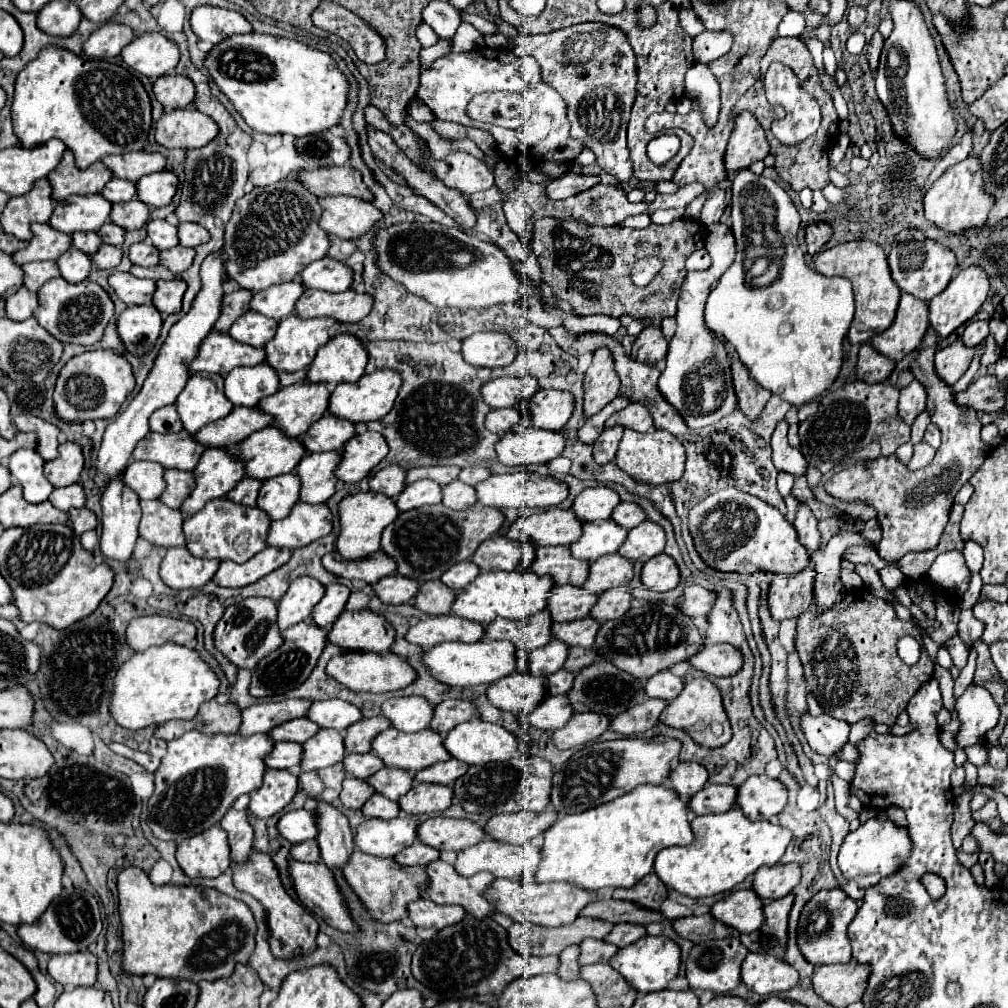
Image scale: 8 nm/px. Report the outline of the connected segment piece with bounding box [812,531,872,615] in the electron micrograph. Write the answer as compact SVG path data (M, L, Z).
M840 531L836 533L828 545L812 555L814 563L814 605L816 613L824 613L832 609L842 595L846 593L842 581L840 581L840 555L852 545L866 545L872 547L860 533L854 531Z

